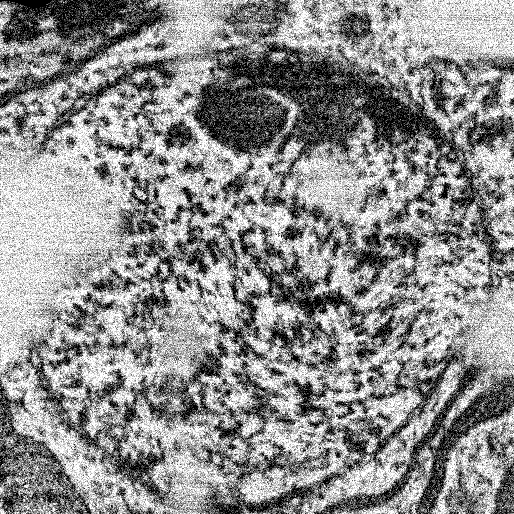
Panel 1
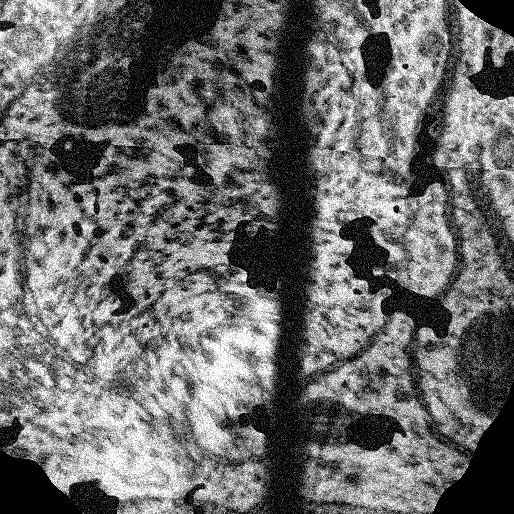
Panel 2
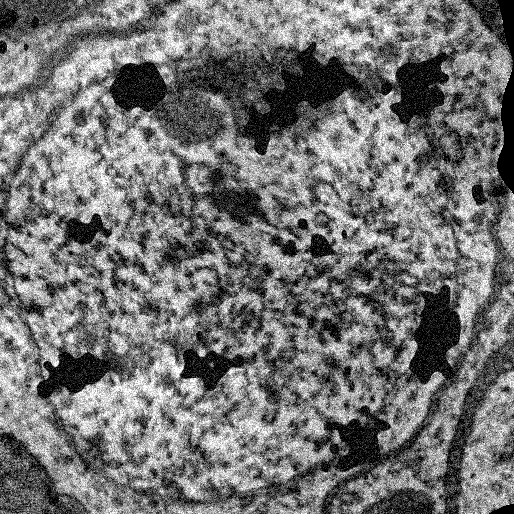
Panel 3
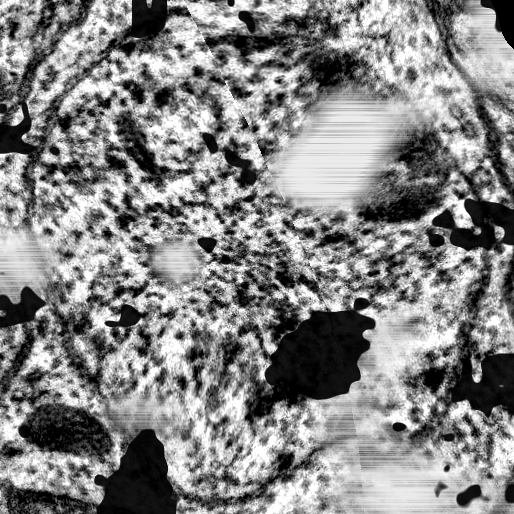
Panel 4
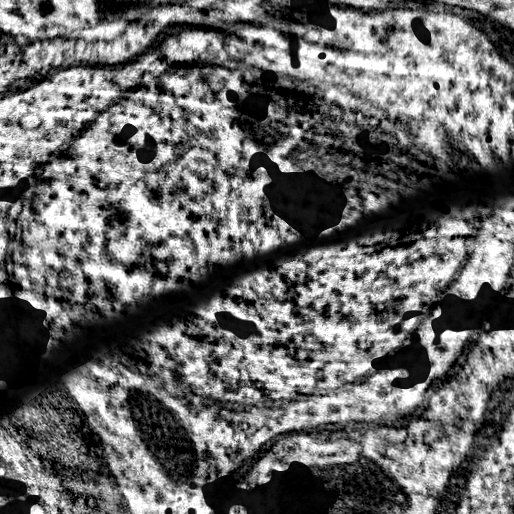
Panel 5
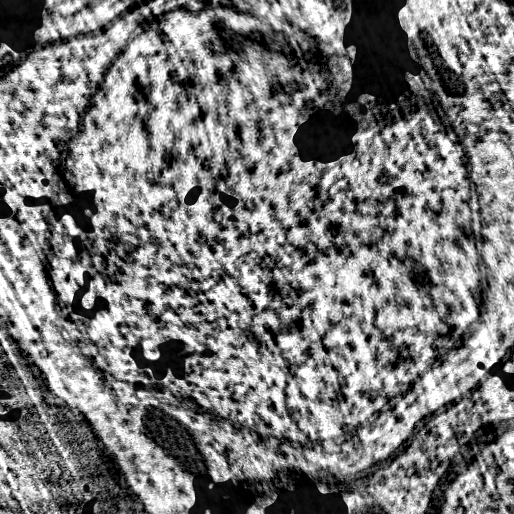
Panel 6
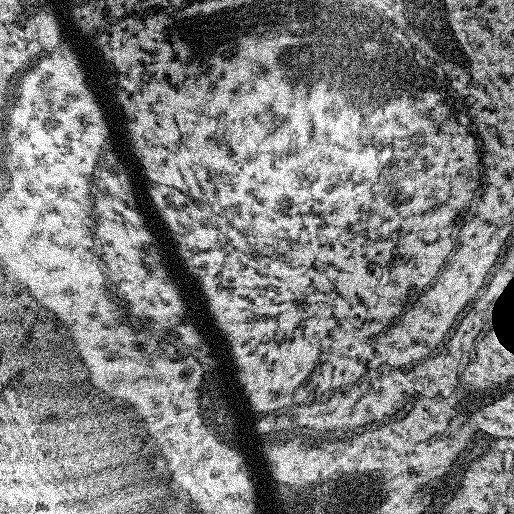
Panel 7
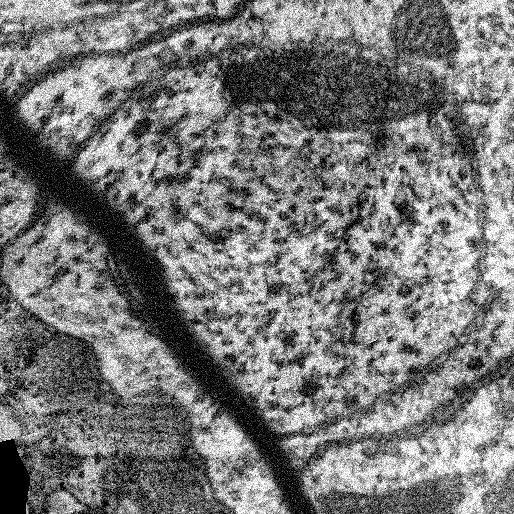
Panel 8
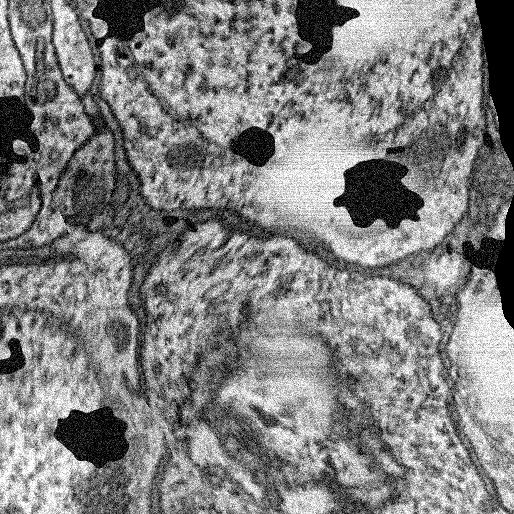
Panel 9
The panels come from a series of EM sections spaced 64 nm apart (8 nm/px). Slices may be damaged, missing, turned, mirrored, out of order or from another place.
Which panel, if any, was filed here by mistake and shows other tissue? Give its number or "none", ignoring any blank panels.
9

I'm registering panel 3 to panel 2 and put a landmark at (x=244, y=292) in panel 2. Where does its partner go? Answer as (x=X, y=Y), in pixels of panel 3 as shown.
(x=166, y=355)

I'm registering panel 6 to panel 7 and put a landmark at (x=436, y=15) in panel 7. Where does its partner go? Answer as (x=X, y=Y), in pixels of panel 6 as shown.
(x=430, y=49)

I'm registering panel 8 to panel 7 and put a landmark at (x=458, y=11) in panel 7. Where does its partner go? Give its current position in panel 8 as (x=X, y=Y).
(x=455, y=12)

